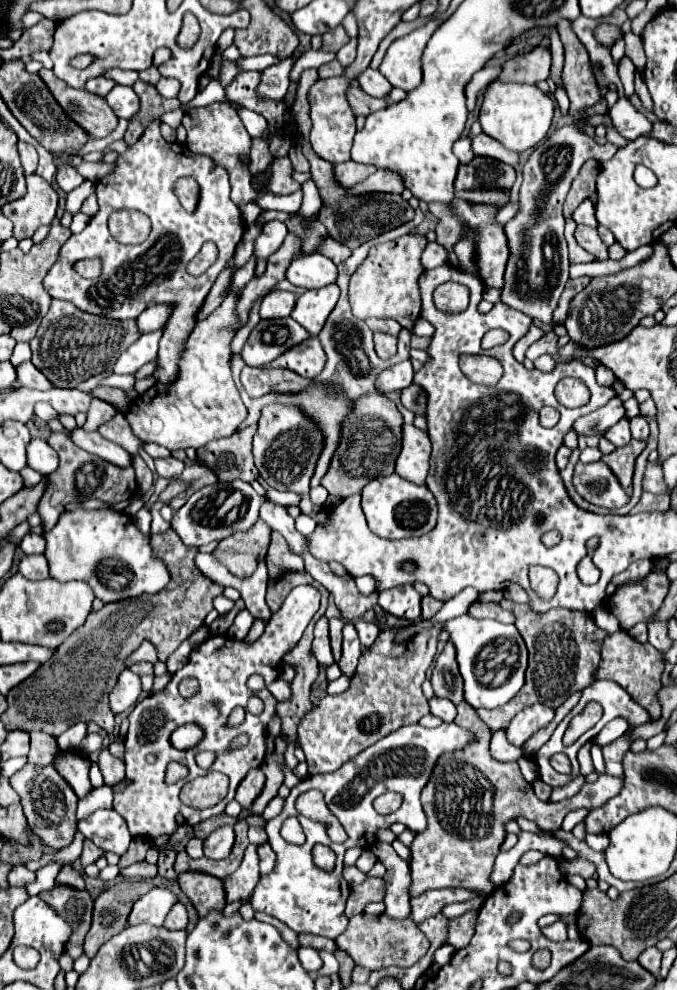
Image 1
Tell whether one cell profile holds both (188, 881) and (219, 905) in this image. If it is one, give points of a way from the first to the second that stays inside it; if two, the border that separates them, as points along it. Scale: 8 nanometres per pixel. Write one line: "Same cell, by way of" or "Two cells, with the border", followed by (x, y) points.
Same cell, by way of (206, 884)

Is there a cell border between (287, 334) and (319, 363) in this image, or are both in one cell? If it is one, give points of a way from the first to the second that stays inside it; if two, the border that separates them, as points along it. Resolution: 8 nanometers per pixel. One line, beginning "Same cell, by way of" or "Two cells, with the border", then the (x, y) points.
Two cells, with the border (266, 367), (279, 355), (291, 350), (291, 347), (305, 342), (305, 339), (308, 339), (310, 336)

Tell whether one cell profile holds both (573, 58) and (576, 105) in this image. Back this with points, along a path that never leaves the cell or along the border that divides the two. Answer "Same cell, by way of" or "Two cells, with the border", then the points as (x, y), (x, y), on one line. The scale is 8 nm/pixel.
Same cell, by way of (572, 82)

